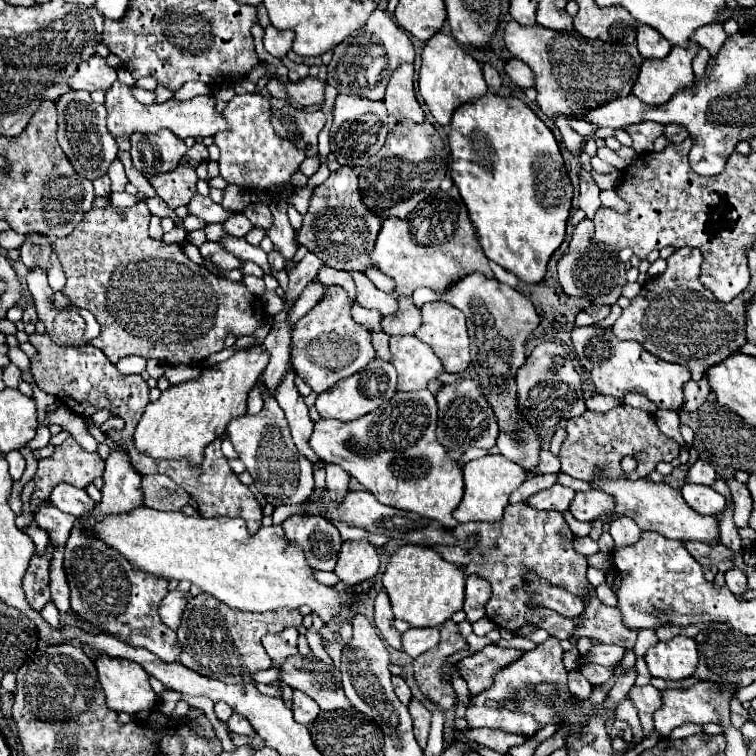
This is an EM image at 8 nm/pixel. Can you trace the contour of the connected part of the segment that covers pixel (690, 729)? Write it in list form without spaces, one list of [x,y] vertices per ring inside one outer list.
[[[681,725],[677,729],[671,731],[671,739],[685,739],[685,737],[691,737],[691,735],[699,735],[703,731],[701,725]]]

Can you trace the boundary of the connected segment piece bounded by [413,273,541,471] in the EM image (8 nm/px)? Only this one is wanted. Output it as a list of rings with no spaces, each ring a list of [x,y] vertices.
[[[469,273],[461,281],[453,285],[453,289],[445,289],[445,293],[437,293],[429,287],[419,287],[413,293],[413,301],[417,307],[429,301],[445,301],[457,309],[461,309],[467,317],[467,329],[471,337],[471,365],[479,377],[479,385],[497,415],[499,423],[499,439],[497,447],[499,453],[525,471],[537,467],[537,457],[541,451],[541,441],[537,431],[521,417],[517,409],[517,395],[515,395],[515,373],[525,363],[523,345],[533,329],[539,327],[539,315],[533,303],[521,295],[519,291],[511,289],[497,279],[487,279],[483,273]]]

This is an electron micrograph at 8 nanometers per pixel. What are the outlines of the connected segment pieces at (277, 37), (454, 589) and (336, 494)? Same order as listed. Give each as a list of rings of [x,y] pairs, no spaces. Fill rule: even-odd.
[[[267,25],[263,33],[263,47],[273,57],[283,57],[291,49],[293,39],[295,39],[293,31],[279,31],[273,25]]]
[[[399,545],[383,573],[383,587],[391,599],[395,619],[403,619],[413,627],[437,627],[463,609],[465,579],[463,569],[445,561],[435,549],[421,545]]]
[[[327,465],[327,491],[329,499],[341,503],[341,497],[347,493],[347,483],[349,483],[349,473],[345,473],[339,465]]]

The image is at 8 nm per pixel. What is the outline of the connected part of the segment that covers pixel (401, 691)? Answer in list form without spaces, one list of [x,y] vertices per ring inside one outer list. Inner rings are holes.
[[[395,675],[395,677],[391,677],[391,681],[393,681],[393,689],[397,697],[399,697],[399,700],[404,705],[408,706],[412,695],[411,690],[403,677],[397,677],[397,675]]]

